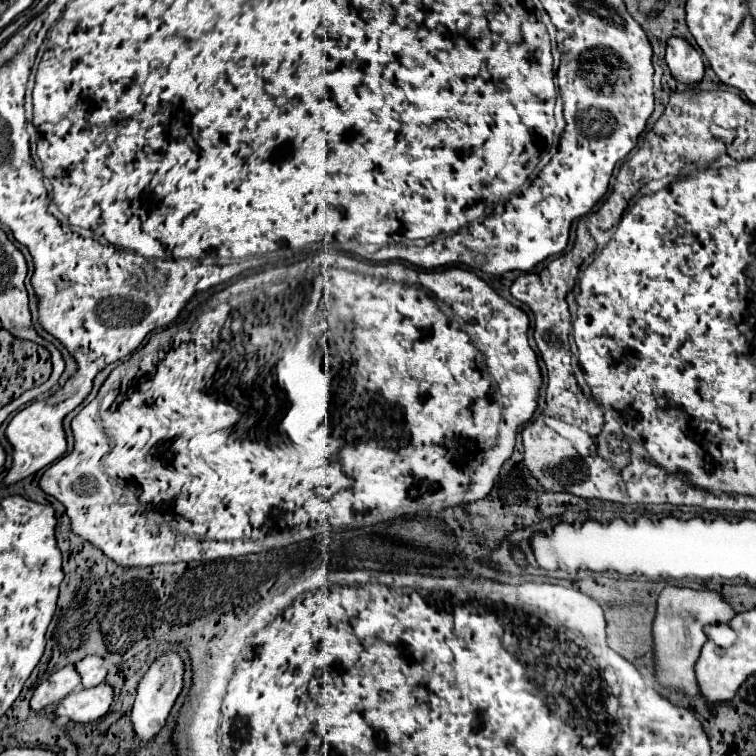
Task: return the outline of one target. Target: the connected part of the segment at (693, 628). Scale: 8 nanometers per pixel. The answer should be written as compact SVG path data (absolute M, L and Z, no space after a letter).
M666 587L656 603L656 617L652 621L652 641L656 653L656 679L674 691L686 693L686 697L698 695L694 677L694 663L706 641L704 625L728 623L734 617L732 607L716 591L696 591L686 587Z

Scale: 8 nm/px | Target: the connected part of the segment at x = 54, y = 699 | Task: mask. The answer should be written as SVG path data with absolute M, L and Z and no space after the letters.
M66 665L64 669L52 673L46 681L42 681L36 691L34 697L30 701L30 707L34 711L40 711L48 705L58 705L66 695L70 695L72 691L78 691L80 685L80 675L76 673L74 665Z

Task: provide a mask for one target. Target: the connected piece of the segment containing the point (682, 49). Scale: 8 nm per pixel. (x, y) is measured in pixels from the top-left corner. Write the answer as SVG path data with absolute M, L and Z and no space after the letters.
M670 37L666 47L666 63L676 81L692 87L704 75L700 53L682 37Z

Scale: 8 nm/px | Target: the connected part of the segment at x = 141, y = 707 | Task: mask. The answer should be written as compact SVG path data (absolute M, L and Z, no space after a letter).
M166 651L150 663L148 671L144 673L144 677L138 683L136 699L130 709L130 721L132 721L132 727L134 727L136 735L140 737L140 741L152 741L164 727L164 723L170 715L170 709L182 689L182 677L184 677L184 663L176 651Z

